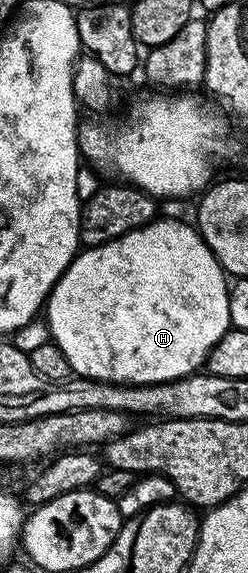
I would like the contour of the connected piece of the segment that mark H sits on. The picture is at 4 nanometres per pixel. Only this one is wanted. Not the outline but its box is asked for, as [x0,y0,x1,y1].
[46,217,230,383]

